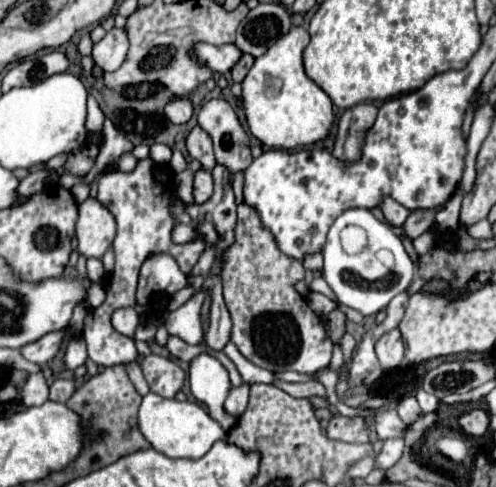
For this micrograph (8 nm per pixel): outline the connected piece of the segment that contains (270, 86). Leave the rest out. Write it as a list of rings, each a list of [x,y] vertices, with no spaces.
[[[292,27],[278,39],[266,55],[258,57],[242,81],[244,111],[250,119],[250,133],[270,149],[296,149],[314,145],[328,137],[334,123],[334,103],[304,71],[304,49],[310,35],[302,27]]]

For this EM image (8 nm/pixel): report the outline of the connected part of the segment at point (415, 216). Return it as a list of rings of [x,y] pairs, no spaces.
[[[418,209],[418,211],[412,211],[408,215],[408,219],[404,221],[404,225],[402,225],[404,233],[410,239],[420,237],[428,229],[432,229],[432,225],[434,225],[434,213],[436,213],[436,209]]]

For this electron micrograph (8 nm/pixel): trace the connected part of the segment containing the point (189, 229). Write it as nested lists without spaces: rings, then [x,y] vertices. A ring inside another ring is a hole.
[[[216,165],[216,167],[214,167],[214,195],[212,195],[206,203],[202,203],[202,205],[186,205],[186,211],[190,213],[192,223],[190,223],[190,225],[178,223],[178,225],[174,227],[172,239],[174,239],[176,243],[186,243],[186,241],[190,241],[190,239],[196,235],[194,229],[198,227],[208,245],[212,245],[212,243],[218,245],[218,255],[220,255],[228,245],[232,245],[232,241],[234,241],[234,225],[236,225],[236,201],[234,201],[232,185],[230,185],[230,175],[226,173],[226,165]]]

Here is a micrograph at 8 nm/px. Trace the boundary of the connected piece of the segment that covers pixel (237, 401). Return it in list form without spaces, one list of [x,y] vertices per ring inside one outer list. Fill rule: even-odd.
[[[246,381],[240,387],[234,387],[230,391],[230,395],[226,397],[224,409],[228,413],[232,413],[232,415],[236,415],[236,411],[242,413],[246,409],[246,405],[248,405],[248,391],[250,391],[250,383],[246,383]]]

